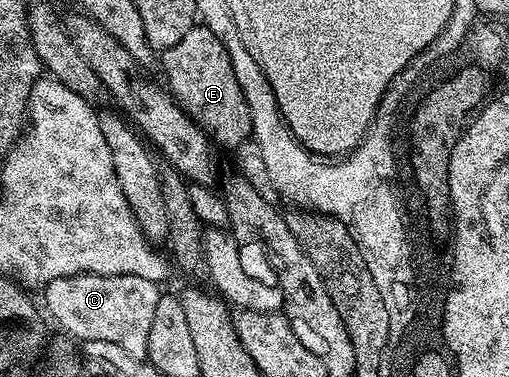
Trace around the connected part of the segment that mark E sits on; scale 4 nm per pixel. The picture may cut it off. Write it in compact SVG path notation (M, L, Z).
M201 23L195 24L177 43L177 47L162 50L166 88L216 146L235 149L251 137L251 116L245 95L233 75L233 67L221 39Z

